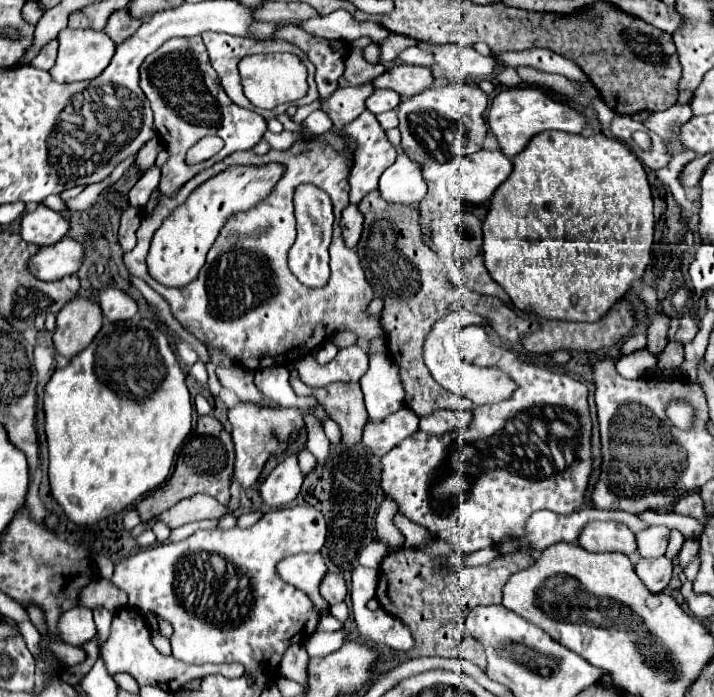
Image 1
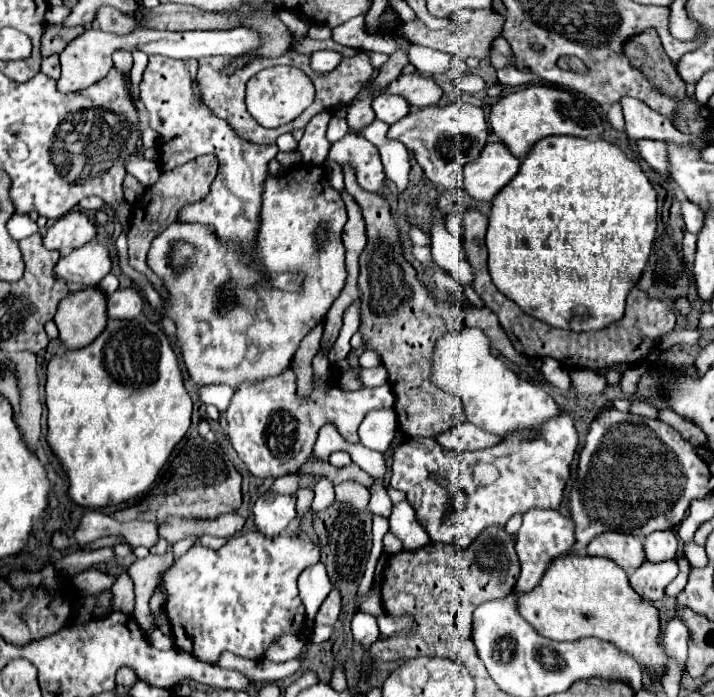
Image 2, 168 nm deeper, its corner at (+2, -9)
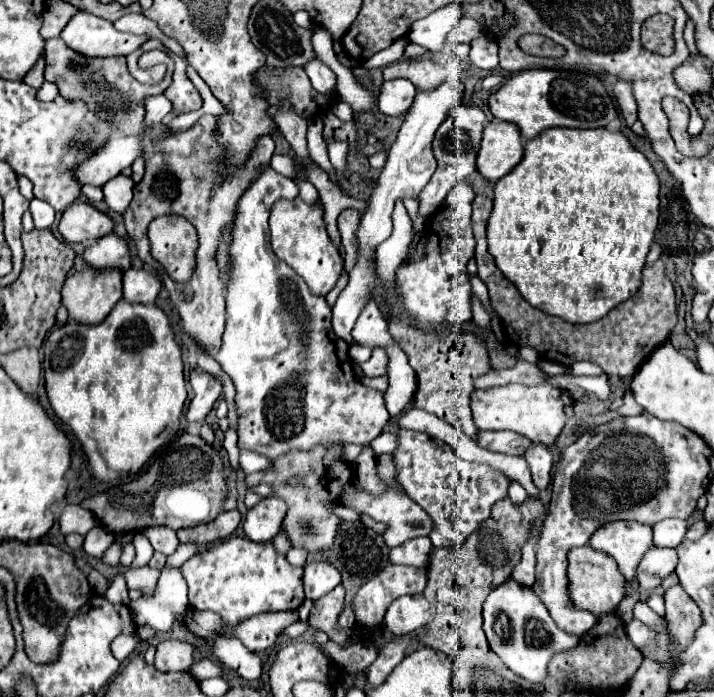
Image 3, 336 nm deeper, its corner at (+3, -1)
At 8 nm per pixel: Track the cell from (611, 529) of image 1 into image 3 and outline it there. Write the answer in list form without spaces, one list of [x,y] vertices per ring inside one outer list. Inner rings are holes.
[[[630,520],[608,522],[592,534],[588,544],[594,550],[610,554],[616,560],[618,570],[632,580],[638,562],[652,546],[652,526]]]

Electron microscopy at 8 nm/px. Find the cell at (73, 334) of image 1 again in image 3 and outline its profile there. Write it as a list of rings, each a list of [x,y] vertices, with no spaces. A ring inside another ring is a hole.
[[[86,268],[84,272],[76,272],[66,278],[62,286],[62,306],[68,310],[68,316],[82,324],[98,324],[108,316],[114,304],[122,298],[122,272],[118,268],[94,270]]]

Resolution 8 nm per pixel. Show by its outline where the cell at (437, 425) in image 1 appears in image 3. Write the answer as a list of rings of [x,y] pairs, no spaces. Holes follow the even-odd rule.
[[[478,430],[480,436],[476,436],[476,444],[490,450],[490,452],[502,452],[510,456],[522,456],[522,452],[530,446],[530,440],[522,434],[510,432],[510,430]]]

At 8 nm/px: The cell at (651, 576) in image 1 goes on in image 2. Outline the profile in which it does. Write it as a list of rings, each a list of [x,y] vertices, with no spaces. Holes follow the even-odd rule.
[[[645,560],[645,564],[641,564],[641,568],[637,568],[629,576],[629,582],[639,596],[649,602],[657,602],[665,596],[665,588],[677,576],[677,572],[679,568],[675,560],[665,560],[657,564]]]

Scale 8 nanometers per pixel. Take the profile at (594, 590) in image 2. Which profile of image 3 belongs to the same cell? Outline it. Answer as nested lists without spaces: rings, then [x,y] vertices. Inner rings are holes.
[[[590,546],[572,548],[568,552],[568,596],[572,604],[576,604],[576,608],[588,610],[596,618],[602,618],[604,614],[618,608],[620,600],[624,598],[624,584],[626,578],[618,570],[612,556],[608,556],[606,552],[596,552]]]

